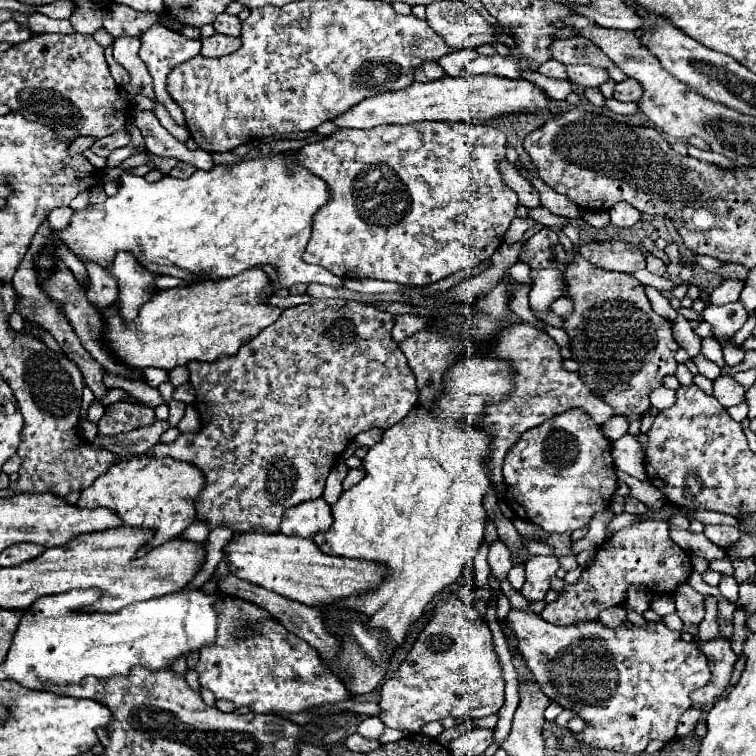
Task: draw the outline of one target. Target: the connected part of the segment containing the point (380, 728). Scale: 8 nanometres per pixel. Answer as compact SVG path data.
M367 717L365 721L359 723L359 735L365 739L379 739L385 729L387 727L379 717Z

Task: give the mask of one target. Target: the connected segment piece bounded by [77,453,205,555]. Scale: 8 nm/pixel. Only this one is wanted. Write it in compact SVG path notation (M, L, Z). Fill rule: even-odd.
M145 453L145 455L133 455L129 461L123 461L123 463L109 467L109 471L105 471L101 477L95 479L93 487L89 487L81 493L81 499L77 501L77 505L79 507L109 507L121 515L123 525L153 529L155 535L153 535L151 543L147 543L145 549L141 549L141 555L143 555L149 547L163 545L165 541L177 537L197 519L195 503L197 503L197 497L201 495L203 487L205 487L205 475L193 463L177 461L171 457L153 457L153 455Z

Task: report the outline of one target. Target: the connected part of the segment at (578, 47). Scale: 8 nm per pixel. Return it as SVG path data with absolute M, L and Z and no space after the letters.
M581 35L567 37L567 39L557 39L549 47L553 59L557 59L563 65L579 65L579 63L589 63L593 67L607 69L615 65L599 47L595 47L591 41L587 41Z

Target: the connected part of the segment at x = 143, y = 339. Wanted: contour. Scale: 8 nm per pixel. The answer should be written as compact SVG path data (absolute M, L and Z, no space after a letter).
M251 267L229 279L197 281L189 287L165 289L161 291L161 295L157 295L157 299L151 299L149 303L145 303L145 307L141 307L141 317L137 317L137 323L133 323L133 327L121 327L121 321L113 319L113 307L107 307L103 311L103 317L107 321L109 339L113 339L113 353L121 355L125 363L133 363L133 367L159 367L167 371L177 365L185 365L193 359L215 361L221 355L235 355L241 343L257 337L263 329L273 325L285 311L283 307L271 305L269 299L263 299L263 291L267 285L269 275L261 267Z

